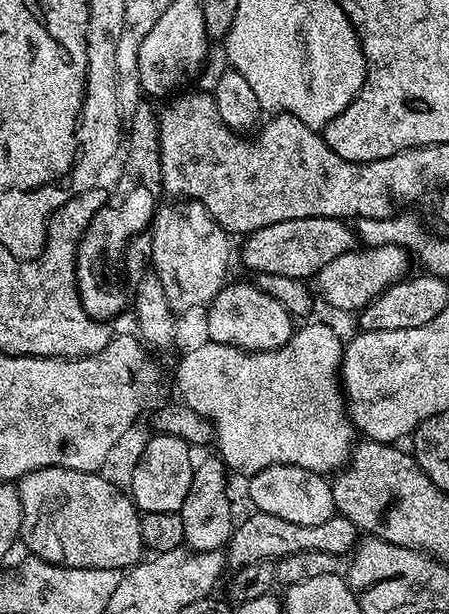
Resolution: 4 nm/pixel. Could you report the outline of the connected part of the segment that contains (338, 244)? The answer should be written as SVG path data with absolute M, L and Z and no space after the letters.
M297 218L285 222L273 222L273 226L261 226L261 230L246 233L243 244L243 264L255 274L287 275L302 281L305 276L314 277L333 258L352 251L356 247L350 223L333 218Z

